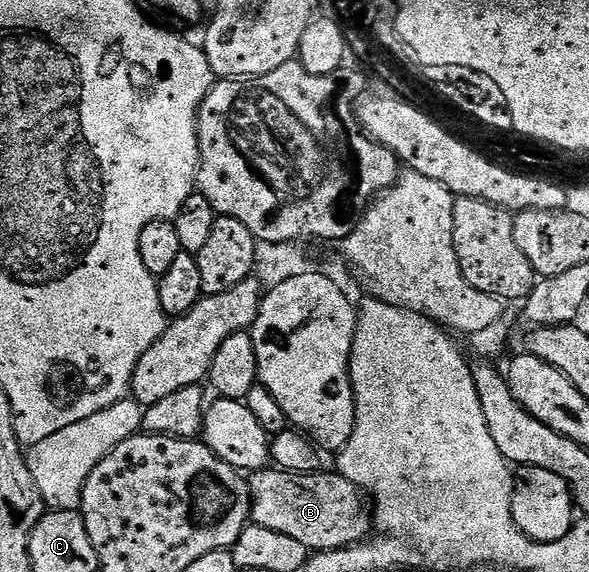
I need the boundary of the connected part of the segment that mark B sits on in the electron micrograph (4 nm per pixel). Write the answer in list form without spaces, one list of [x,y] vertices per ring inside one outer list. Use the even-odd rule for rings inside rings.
[[[269,466],[263,472],[251,473],[251,523],[290,534],[313,553],[350,548],[369,539],[374,520],[365,497],[339,470],[331,471],[285,472]]]

